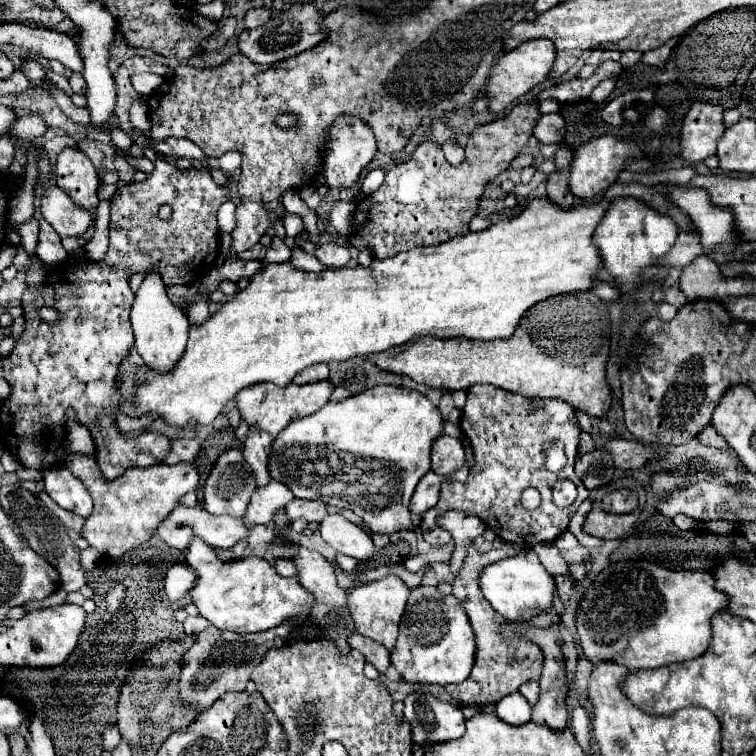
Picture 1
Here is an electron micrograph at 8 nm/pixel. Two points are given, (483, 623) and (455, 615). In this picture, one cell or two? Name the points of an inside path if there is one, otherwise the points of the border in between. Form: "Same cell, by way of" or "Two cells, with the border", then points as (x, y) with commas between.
Two cells, with the border (452, 594), (456, 596), (456, 599), (460, 600), (468, 614), (469, 622), (472, 624), (476, 636), (477, 647), (472, 672), (460, 684)

